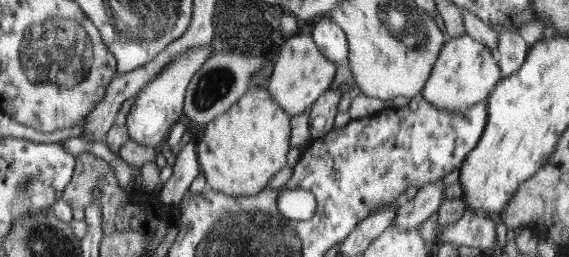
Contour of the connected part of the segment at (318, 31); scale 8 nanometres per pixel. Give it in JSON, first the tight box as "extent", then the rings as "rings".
{"extent":[313,23,348,67],"rings":[[[317,23],[313,27],[313,39],[321,43],[321,54],[329,58],[337,67],[348,65],[348,38],[335,23]]]}

